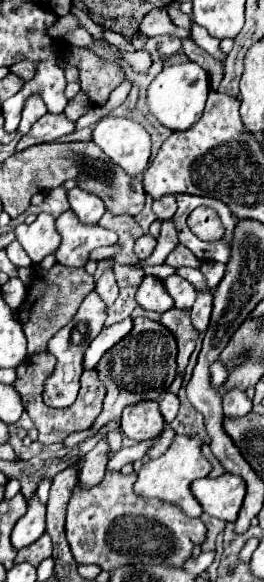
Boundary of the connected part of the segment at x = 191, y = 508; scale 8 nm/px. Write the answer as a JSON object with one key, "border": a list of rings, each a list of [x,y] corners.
{"border":[[[176,435],[174,443],[170,445],[170,449],[162,457],[150,459],[148,463],[142,465],[142,469],[138,473],[138,481],[134,483],[134,493],[140,495],[140,497],[146,497],[146,499],[160,499],[164,503],[176,505],[188,517],[200,517],[202,509],[200,509],[198,501],[192,497],[192,493],[190,493],[190,483],[194,479],[206,477],[210,473],[210,469],[212,469],[208,459],[200,453],[200,445],[202,445],[202,441],[198,437],[190,439],[190,437]]]}

